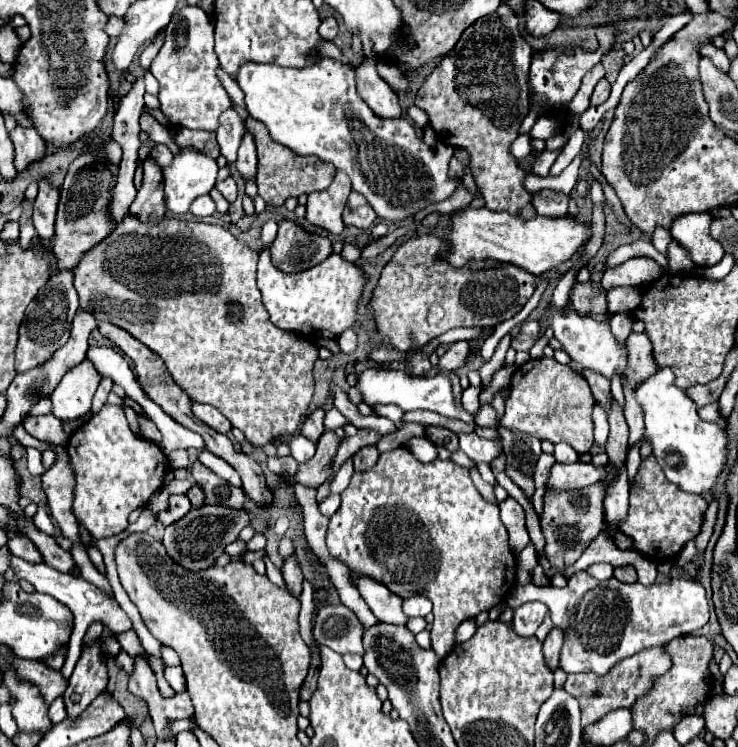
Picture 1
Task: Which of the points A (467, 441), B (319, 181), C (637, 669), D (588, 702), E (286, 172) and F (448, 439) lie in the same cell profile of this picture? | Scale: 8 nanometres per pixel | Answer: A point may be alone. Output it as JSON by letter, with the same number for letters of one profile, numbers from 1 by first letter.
{"A":1,"B":2,"C":3,"D":3,"E":2,"F":4}

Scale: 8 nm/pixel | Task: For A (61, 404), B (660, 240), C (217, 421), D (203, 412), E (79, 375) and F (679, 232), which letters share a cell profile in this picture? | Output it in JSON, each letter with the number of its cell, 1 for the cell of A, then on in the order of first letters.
{"A":1,"B":2,"C":3,"D":3,"E":1,"F":4}

